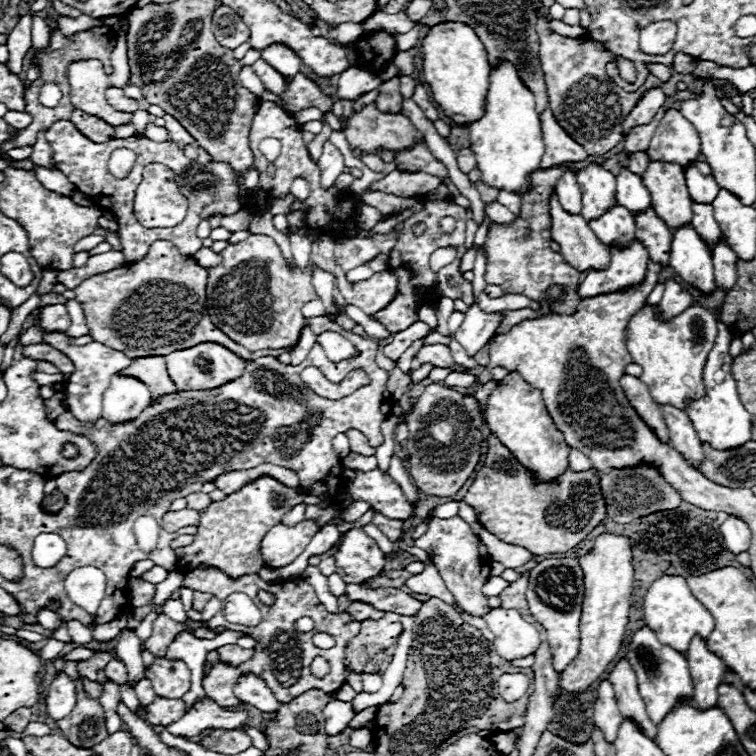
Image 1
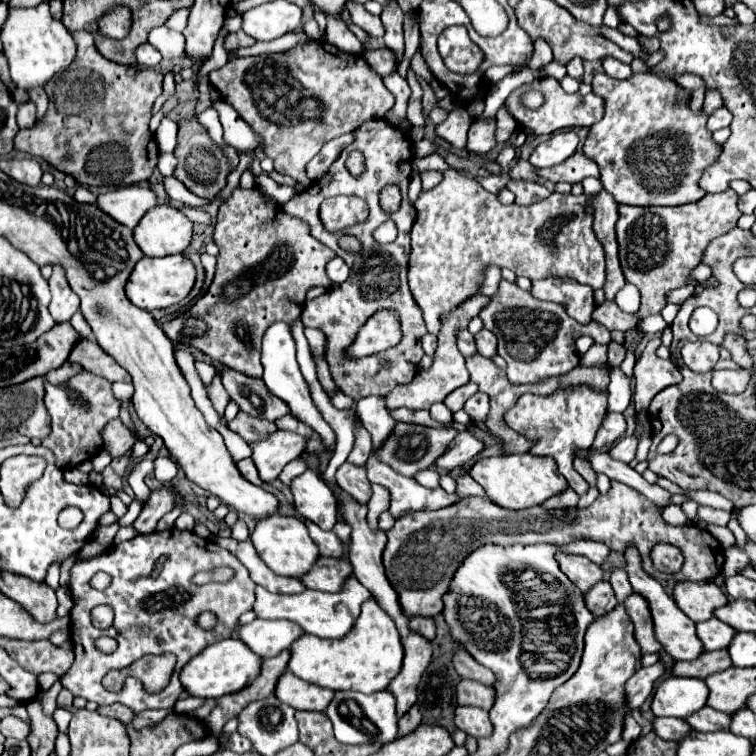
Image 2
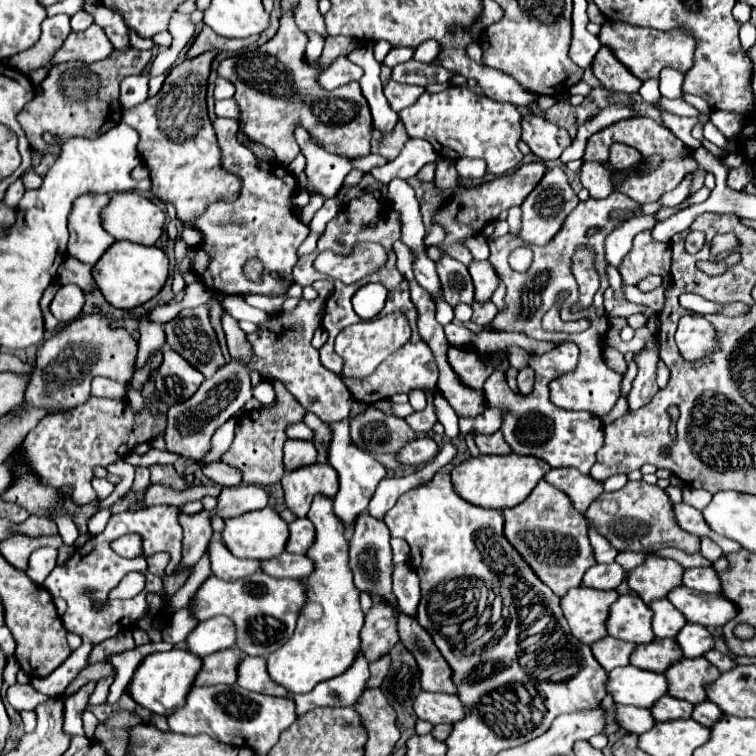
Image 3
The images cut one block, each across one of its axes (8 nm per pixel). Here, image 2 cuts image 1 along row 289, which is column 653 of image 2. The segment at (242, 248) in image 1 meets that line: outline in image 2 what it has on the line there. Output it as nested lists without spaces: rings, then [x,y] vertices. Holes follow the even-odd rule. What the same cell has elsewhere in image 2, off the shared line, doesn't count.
[[[728,188],[720,194],[706,194],[698,202],[674,208],[620,206],[620,218],[616,222],[620,264],[626,280],[640,290],[642,304],[636,314],[626,314],[614,301],[606,300],[596,307],[592,318],[608,330],[630,332],[638,320],[658,314],[666,306],[666,292],[688,284],[688,276],[700,264],[706,244],[736,226],[736,220],[742,216],[736,202],[738,194]]]

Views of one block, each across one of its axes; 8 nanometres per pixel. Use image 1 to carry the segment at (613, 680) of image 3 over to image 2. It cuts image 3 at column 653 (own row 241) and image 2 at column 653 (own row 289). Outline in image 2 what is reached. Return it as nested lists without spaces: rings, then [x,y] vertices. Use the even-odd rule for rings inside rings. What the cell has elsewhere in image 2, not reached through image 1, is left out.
[[[666,678],[652,698],[654,716],[686,718],[706,704],[708,686],[698,678]]]

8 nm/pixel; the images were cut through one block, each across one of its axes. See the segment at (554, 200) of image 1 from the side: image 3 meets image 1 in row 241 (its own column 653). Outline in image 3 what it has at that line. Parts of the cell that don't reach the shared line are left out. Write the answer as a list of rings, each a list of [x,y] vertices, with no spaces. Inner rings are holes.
[[[646,556],[644,564],[636,566],[628,574],[628,586],[646,602],[650,604],[656,598],[666,598],[666,594],[682,584],[684,568],[670,558],[660,556]]]

